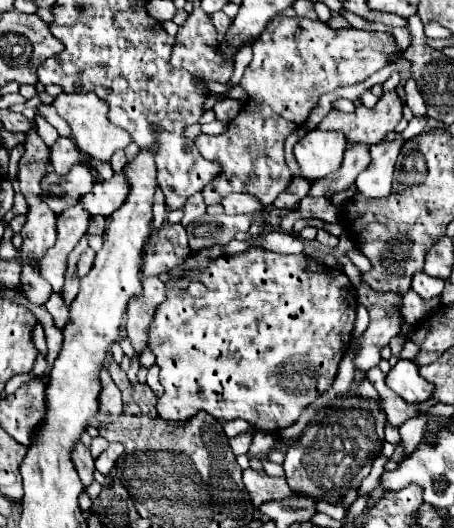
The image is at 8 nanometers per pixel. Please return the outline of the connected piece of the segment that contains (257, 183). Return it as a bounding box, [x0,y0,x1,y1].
[195,18,401,204]

